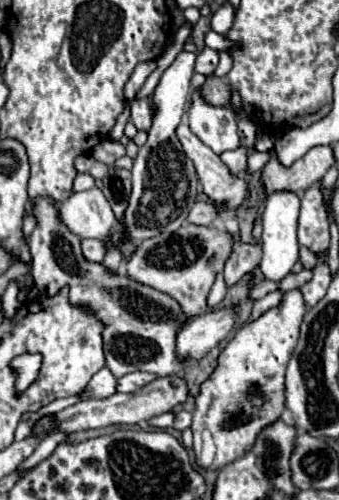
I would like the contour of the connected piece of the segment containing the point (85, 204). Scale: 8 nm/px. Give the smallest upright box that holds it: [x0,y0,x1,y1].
[59,186,115,238]

